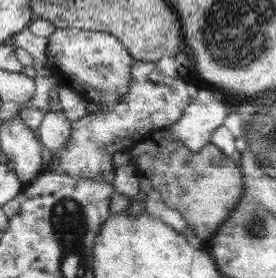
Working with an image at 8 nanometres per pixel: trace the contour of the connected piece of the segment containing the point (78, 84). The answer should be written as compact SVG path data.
M57 28L49 38L48 69L58 82L99 106L117 105L128 94L130 56L124 43L109 32L96 29Z

